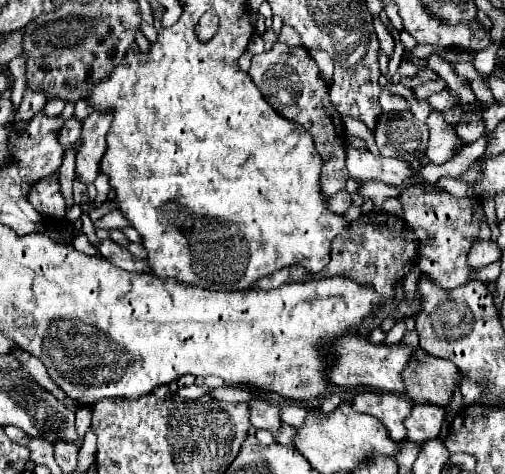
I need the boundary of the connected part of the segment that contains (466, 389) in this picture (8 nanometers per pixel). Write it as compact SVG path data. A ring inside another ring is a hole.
M463 377L461 381L461 397L463 397L463 405L471 405L471 403L477 403L479 397L481 397L481 387L477 383L473 383L471 379Z

